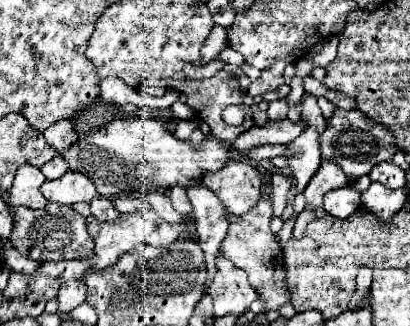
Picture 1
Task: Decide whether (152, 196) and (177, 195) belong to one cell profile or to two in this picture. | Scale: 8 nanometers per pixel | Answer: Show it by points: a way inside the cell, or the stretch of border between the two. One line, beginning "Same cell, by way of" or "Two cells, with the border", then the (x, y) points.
Two cells, with the border (167, 191), (172, 206), (180, 213), (180, 216), (183, 217)

